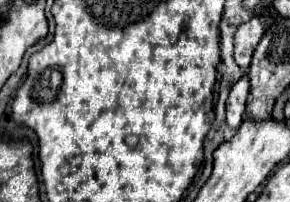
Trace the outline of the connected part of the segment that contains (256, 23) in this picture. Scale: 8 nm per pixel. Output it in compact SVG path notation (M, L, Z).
M252 17L250 21L242 23L236 31L234 37L234 59L240 65L242 73L248 75L248 67L252 61L252 53L256 49L256 45L260 43L264 35L264 23L260 17Z

